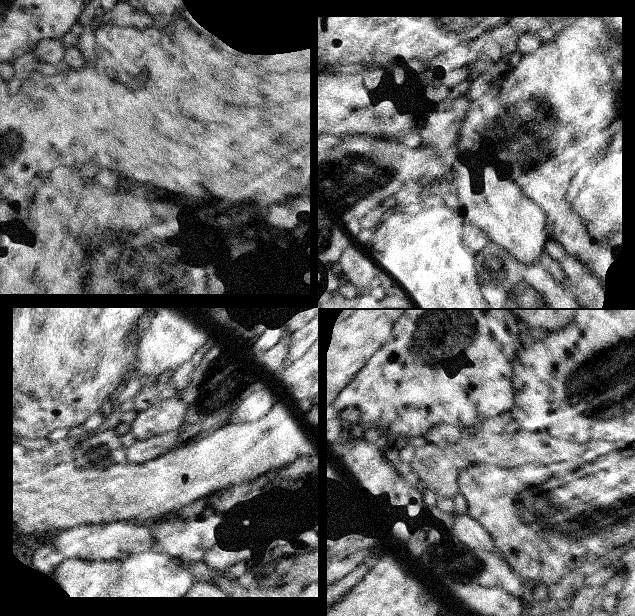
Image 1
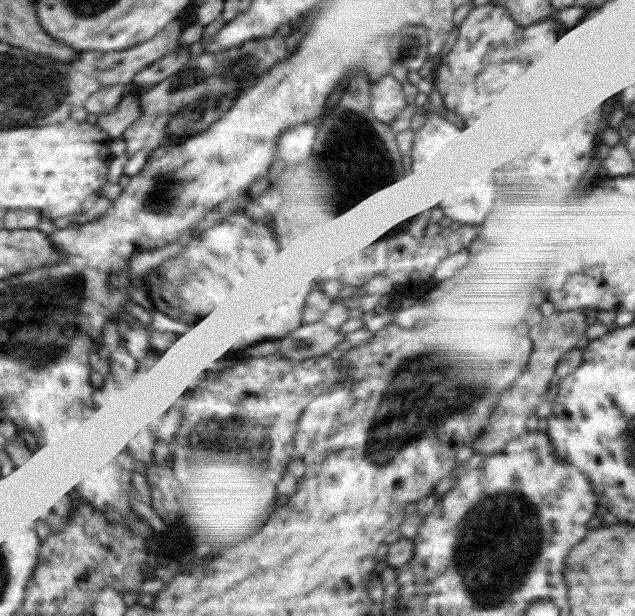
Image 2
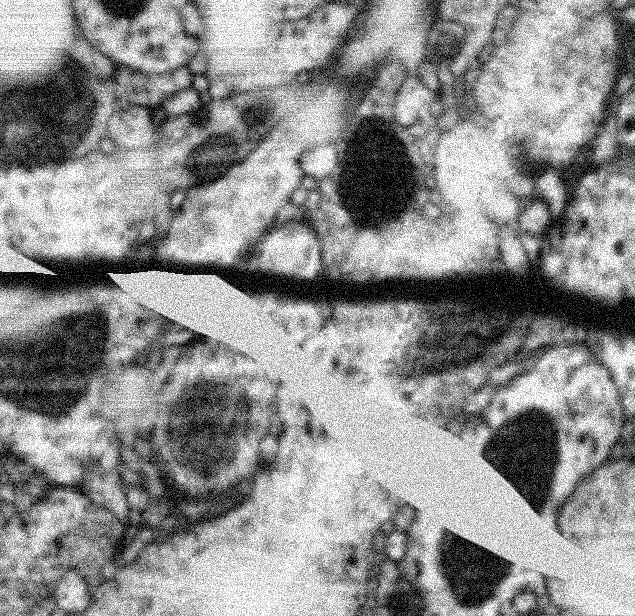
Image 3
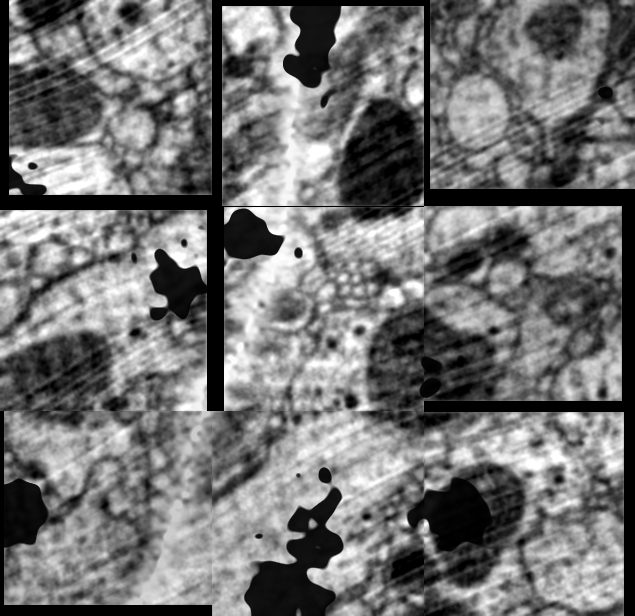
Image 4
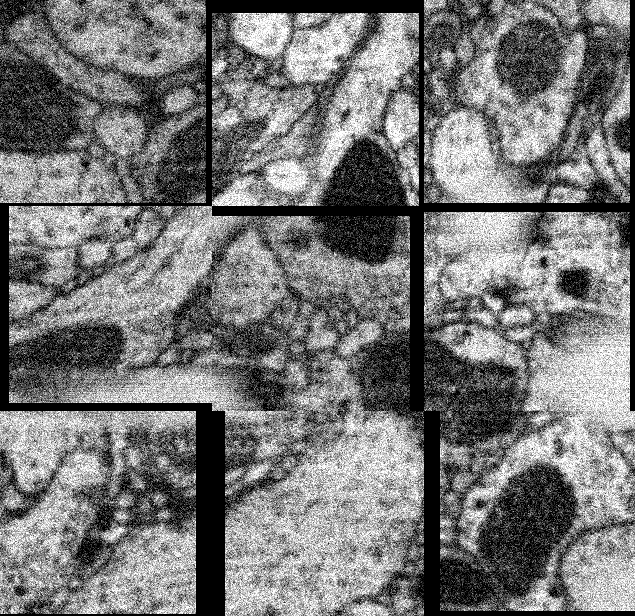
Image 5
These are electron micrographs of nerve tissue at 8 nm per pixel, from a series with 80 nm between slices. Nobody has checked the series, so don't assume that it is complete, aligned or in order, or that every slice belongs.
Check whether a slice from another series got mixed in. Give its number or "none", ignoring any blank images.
none

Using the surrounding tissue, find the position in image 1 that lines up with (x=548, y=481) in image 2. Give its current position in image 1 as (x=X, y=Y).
(x=534, y=388)

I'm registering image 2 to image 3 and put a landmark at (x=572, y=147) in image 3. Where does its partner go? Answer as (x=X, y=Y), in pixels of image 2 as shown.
(x=567, y=178)

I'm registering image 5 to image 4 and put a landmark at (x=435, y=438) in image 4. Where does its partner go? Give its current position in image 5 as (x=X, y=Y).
(x=482, y=443)

